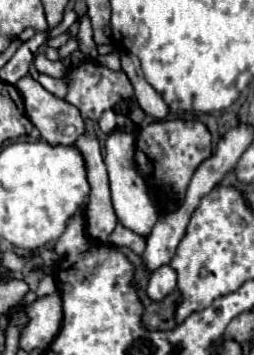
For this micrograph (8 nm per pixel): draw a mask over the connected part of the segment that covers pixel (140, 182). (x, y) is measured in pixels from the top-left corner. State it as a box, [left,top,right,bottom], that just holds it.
[106,129,160,237]

